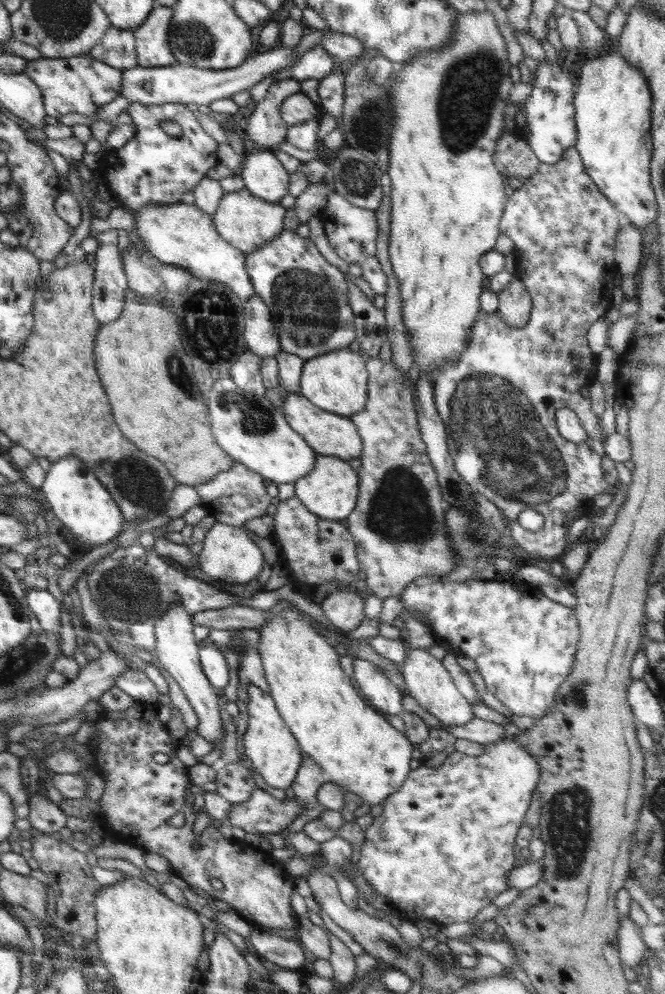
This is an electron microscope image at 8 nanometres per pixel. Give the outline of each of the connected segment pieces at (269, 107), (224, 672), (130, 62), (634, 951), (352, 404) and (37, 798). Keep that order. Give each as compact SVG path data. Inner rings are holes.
M292 77L269 86L267 95L255 105L243 130L256 146L275 150L285 141L289 126L281 119L279 108L287 96L300 90L300 82Z
M204 639L199 646L199 660L202 671L214 688L225 688L230 684L229 670L224 655L218 651L216 643Z
M111 26L104 33L102 40L84 55L90 55L96 60L104 61L121 71L139 65L137 63L134 33L115 26Z
M622 916L619 920L618 952L621 963L628 968L640 965L649 955L649 950L644 944L639 927L629 916Z
M346 347L305 361L300 381L300 394L324 411L350 418L364 410L368 399L367 384L368 373L361 354Z
M39 790L28 800L27 819L31 828L36 828L40 832L47 832L47 834L57 834L61 828L66 826L69 816L64 814L59 805L50 801L48 797L42 797Z

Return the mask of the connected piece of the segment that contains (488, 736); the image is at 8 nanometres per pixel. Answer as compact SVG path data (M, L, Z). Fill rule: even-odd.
M474 717L467 724L462 726L443 726L450 734L457 739L471 740L478 744L494 744L499 740L510 737L504 726Z

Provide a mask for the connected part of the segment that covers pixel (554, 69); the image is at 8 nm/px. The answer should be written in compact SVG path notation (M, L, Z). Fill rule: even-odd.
M542 61L536 70L536 79L532 82L532 90L523 104L526 117L526 130L529 130L530 149L540 163L554 164L562 158L562 154L575 146L577 130L575 125L574 84L570 73L562 69L559 62Z

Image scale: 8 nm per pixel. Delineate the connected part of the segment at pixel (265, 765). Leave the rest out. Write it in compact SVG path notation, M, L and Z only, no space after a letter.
M249 684L247 685L247 696L249 720L242 740L246 757L254 764L255 771L264 778L268 786L286 789L294 782L304 755L296 737L282 720L271 694L263 692L255 684Z

